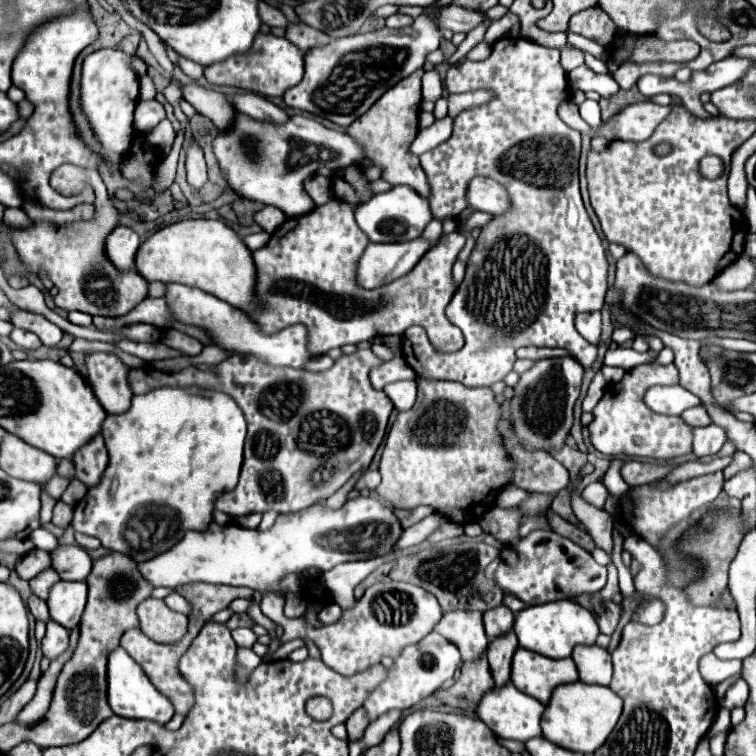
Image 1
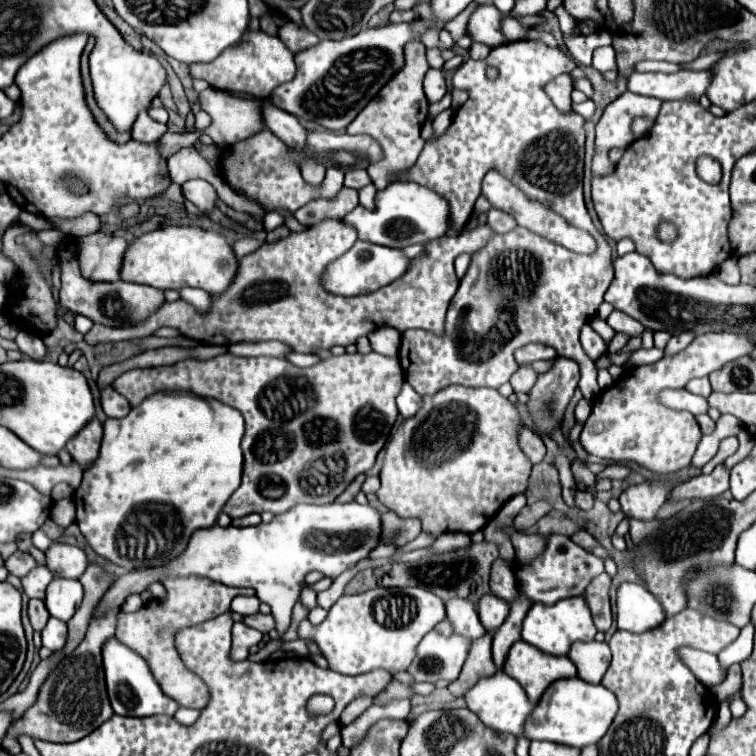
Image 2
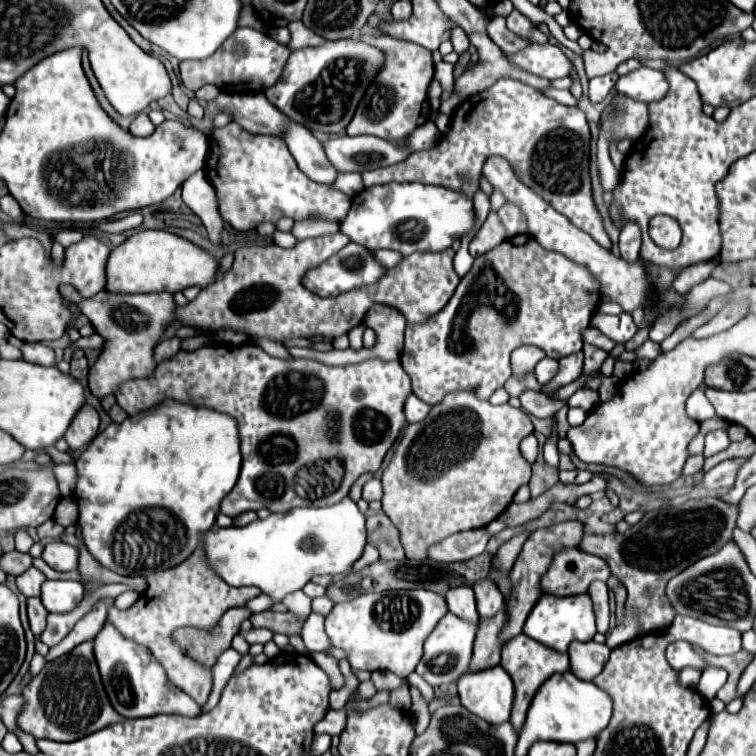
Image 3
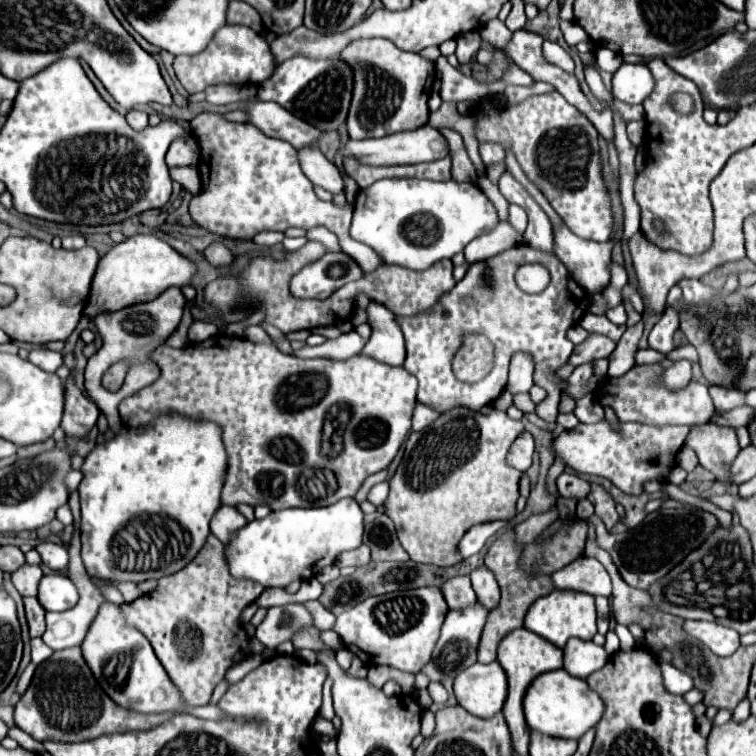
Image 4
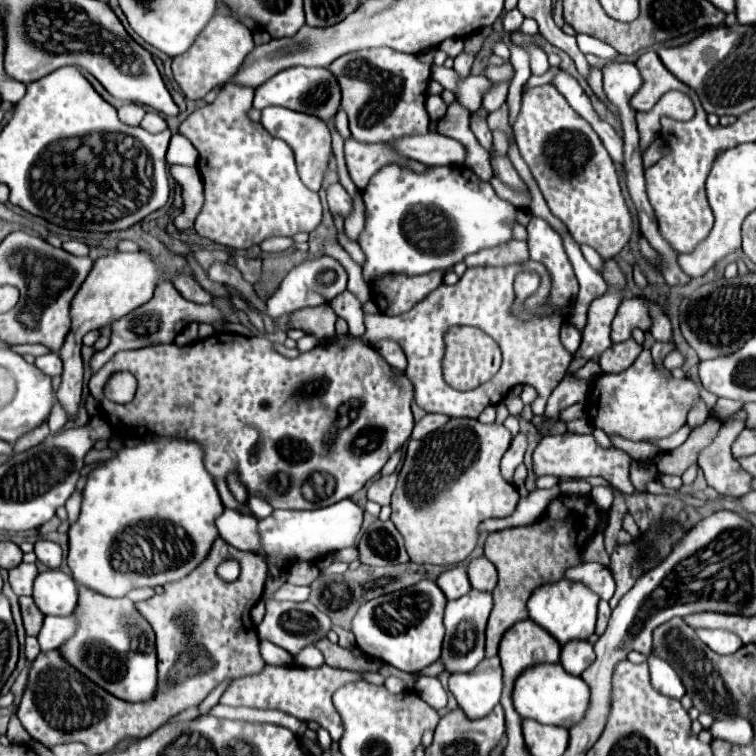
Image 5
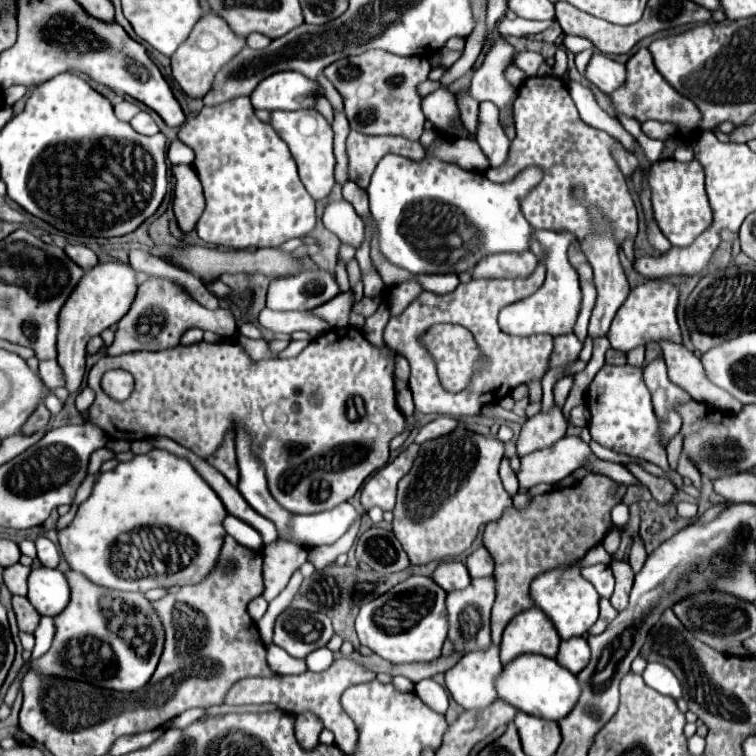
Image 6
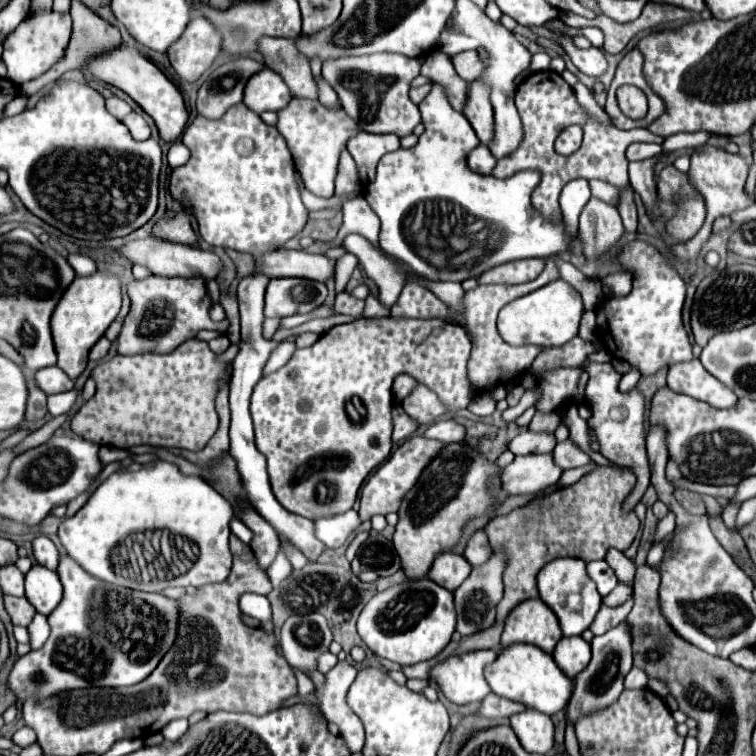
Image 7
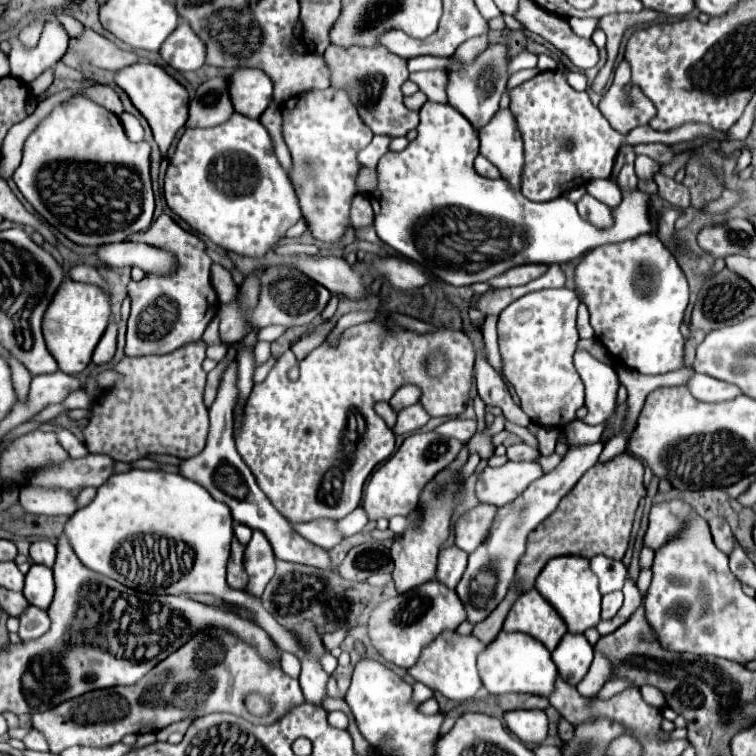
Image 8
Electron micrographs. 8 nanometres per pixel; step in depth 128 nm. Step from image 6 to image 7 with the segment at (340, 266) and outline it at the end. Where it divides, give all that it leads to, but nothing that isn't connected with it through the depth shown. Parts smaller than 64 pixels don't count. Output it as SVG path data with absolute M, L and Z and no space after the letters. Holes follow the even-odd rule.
M343 291L335 297L334 309L336 314L350 315L360 317L365 306L364 300L356 300L354 296Z

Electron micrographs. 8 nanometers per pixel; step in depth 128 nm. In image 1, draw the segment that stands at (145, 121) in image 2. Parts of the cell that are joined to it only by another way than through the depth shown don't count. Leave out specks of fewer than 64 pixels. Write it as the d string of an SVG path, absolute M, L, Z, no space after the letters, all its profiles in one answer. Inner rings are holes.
M148 74L139 78L139 88L140 100L151 100L156 97L157 90L155 84ZM162 120L156 128L152 128L152 132L146 134L146 140L148 140L148 144L152 144L152 146L172 144L174 138L176 138L176 134L174 134L174 128L172 128L170 120Z

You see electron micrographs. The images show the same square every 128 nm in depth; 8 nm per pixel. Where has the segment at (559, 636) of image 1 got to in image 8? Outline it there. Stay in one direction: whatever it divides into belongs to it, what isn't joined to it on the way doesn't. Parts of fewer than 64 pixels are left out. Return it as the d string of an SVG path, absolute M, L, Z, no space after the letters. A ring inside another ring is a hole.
M558 556L552 558L536 578L536 590L556 608L564 618L568 632L584 632L596 628L600 622L600 590L596 574L590 568L590 560L582 556Z

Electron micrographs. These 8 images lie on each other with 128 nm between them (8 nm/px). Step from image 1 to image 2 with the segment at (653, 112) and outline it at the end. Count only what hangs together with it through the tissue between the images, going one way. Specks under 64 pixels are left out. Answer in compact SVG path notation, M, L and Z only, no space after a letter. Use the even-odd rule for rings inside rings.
M638 118L638 120L634 120L634 124L632 124L632 130L634 130L634 136L636 138L640 138L640 136L646 136L648 132L650 132L650 128L652 128L652 120L646 120L646 118Z

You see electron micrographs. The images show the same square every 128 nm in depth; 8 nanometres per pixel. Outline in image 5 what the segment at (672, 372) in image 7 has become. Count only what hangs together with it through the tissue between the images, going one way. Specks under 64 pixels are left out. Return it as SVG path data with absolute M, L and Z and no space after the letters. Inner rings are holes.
M652 304L650 306L652 310L652 320L654 320L654 326L650 330L650 334L654 336L654 340L658 342L672 342L672 328L670 328L670 320L666 318L666 314L656 306ZM674 348L668 356L666 356L666 360L664 360L664 368L666 370L674 370L674 368L682 368L684 366L684 356Z

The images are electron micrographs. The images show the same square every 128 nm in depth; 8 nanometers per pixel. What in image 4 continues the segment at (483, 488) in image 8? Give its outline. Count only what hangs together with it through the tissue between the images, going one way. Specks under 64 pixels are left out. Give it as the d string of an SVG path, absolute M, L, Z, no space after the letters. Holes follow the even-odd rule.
M602 420L600 424L580 424L574 430L564 430L552 440L552 454L578 474L608 478L622 492L638 496L646 480L668 478L688 430L688 426L646 426L636 422L626 422L620 424L620 430L612 430L610 424Z

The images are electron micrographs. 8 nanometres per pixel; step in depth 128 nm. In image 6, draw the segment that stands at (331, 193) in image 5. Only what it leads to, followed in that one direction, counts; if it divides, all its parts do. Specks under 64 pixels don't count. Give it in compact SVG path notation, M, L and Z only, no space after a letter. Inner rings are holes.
M332 202L324 212L324 226L334 232L342 244L350 244L352 248L360 248L364 242L364 222L354 212L354 208L346 202Z

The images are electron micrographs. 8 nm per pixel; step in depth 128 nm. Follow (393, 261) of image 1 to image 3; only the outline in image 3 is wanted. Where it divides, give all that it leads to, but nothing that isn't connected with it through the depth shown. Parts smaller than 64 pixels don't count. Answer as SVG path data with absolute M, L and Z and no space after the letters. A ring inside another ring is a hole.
M350 242L346 248L342 248L338 254L334 254L332 258L328 258L326 262L322 262L320 266L308 270L302 278L304 286L318 294L318 296L338 296L340 292L348 292L356 286L362 284L374 284L386 270L376 262L376 258L372 256L372 252L368 248L362 248L360 244Z

